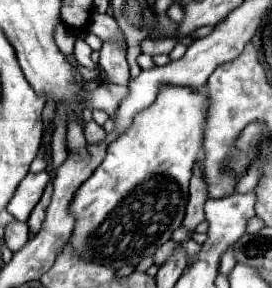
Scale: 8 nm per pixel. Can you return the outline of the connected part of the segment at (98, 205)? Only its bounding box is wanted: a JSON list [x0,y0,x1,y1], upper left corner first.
[69,87,209,269]

